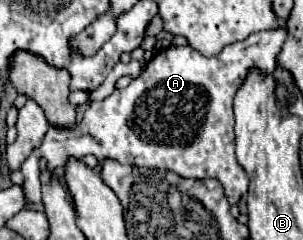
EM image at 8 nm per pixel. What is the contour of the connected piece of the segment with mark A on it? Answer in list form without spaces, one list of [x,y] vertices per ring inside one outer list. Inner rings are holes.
[[[285,24],[277,30],[263,30],[247,36],[247,40],[229,44],[223,48],[217,56],[203,56],[195,52],[189,44],[187,46],[169,46],[155,54],[141,74],[131,80],[131,84],[123,90],[115,90],[109,98],[101,102],[91,102],[89,108],[83,114],[83,120],[75,124],[73,128],[61,128],[61,126],[49,126],[41,146],[37,146],[31,156],[21,164],[21,172],[25,176],[23,180],[23,194],[27,202],[41,202],[41,168],[39,162],[45,160],[47,168],[63,166],[69,156],[83,158],[87,154],[97,156],[99,160],[117,160],[121,164],[133,164],[141,168],[155,168],[155,170],[171,170],[181,178],[217,178],[231,204],[241,200],[241,196],[249,188],[247,172],[243,172],[241,164],[235,160],[235,134],[233,134],[233,98],[235,92],[243,86],[243,80],[247,76],[247,70],[259,68],[261,72],[273,72],[275,70],[275,58],[287,38]],[[51,138],[57,142],[61,152],[51,152]]]

